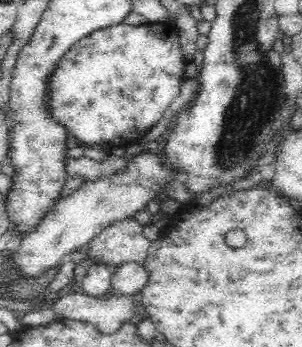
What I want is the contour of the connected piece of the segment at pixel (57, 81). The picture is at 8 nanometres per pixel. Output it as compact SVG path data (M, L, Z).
M153 23L151 26L148 24L142 24L139 26L131 26L130 24L118 24L108 29L99 29L92 32L89 36L82 38L80 41L72 44L70 49L60 58L53 74L48 76L48 111L52 116L52 119L63 126L67 130L67 136L74 137L78 142L82 143L84 147L96 146L96 144L103 144L110 151L121 152L125 147L132 143L135 143L137 139L148 134L148 132L156 125L162 114L166 112L170 103L178 96L180 90L180 84L186 78L184 77L185 67L188 65L184 59L183 51L181 50L181 42L179 41L178 31L174 24L164 25L163 23Z

